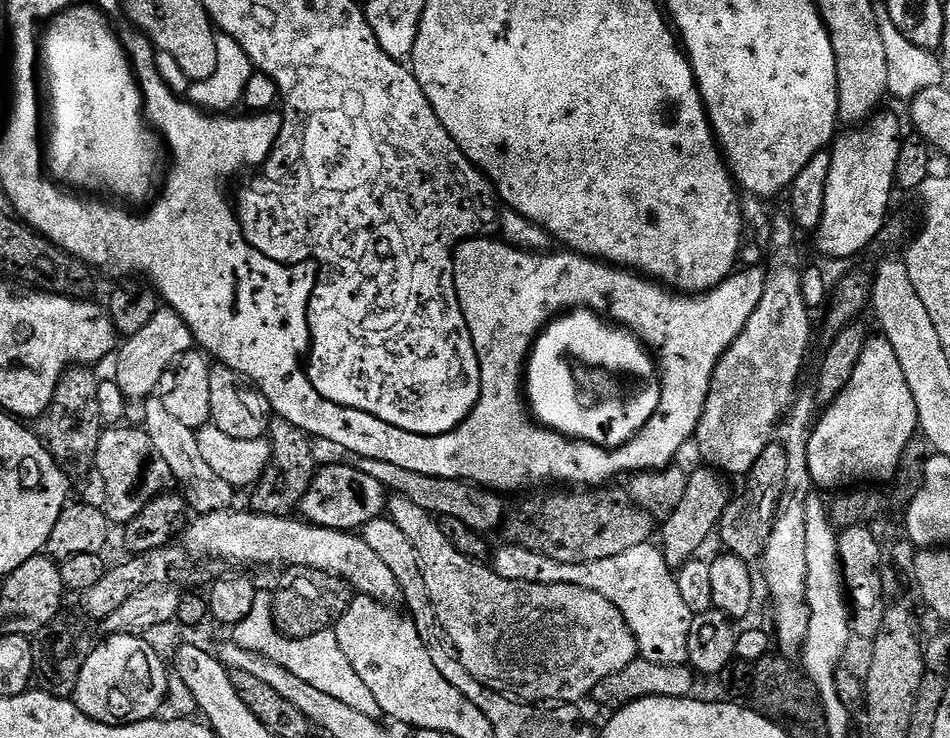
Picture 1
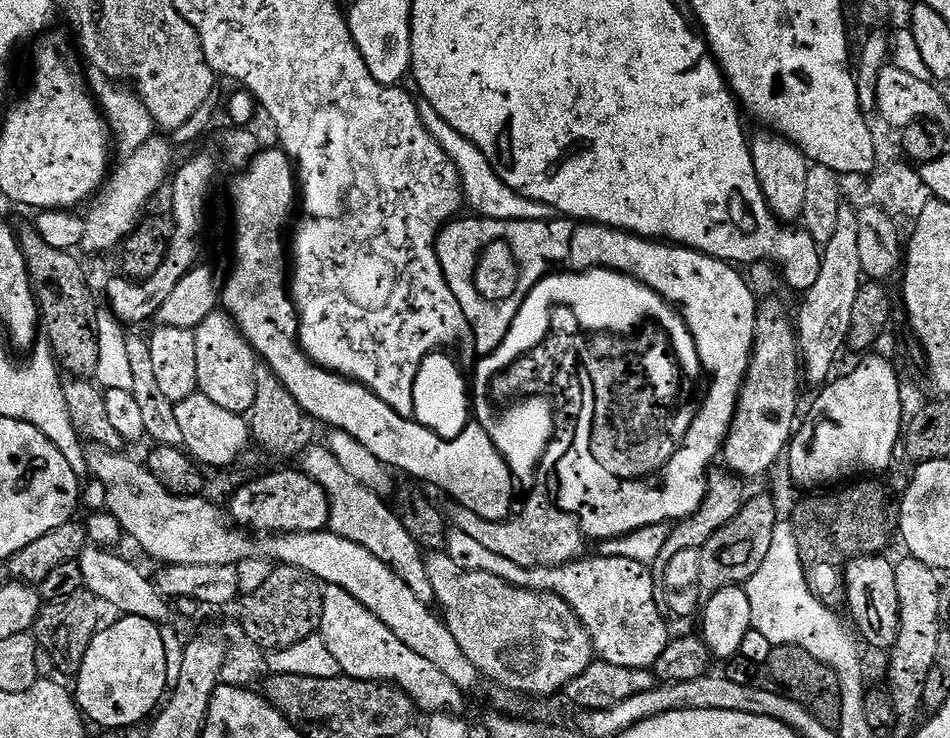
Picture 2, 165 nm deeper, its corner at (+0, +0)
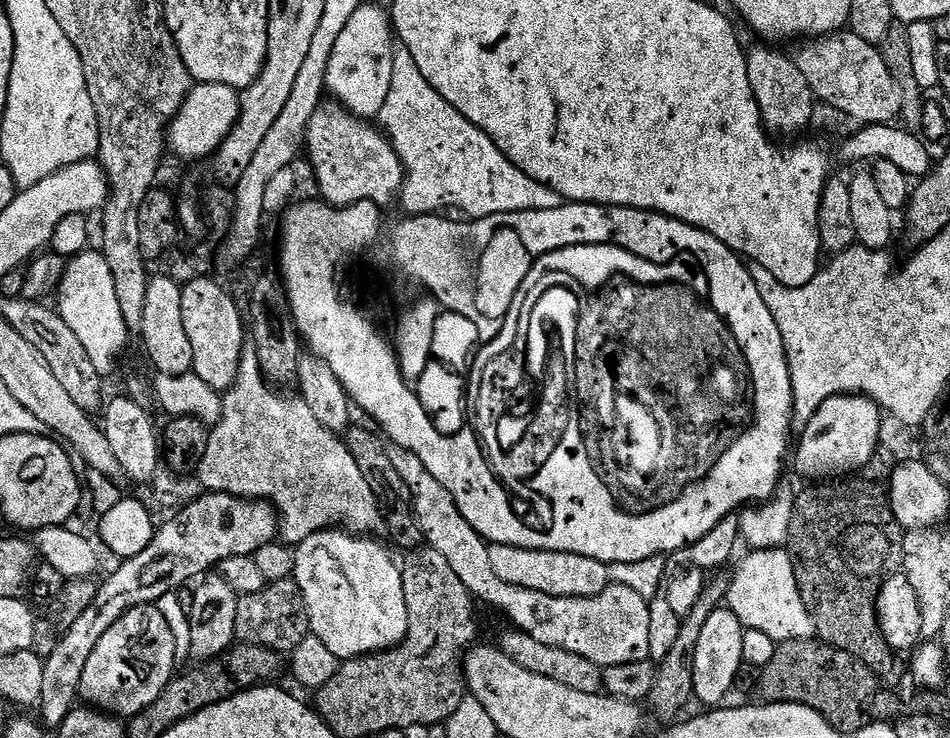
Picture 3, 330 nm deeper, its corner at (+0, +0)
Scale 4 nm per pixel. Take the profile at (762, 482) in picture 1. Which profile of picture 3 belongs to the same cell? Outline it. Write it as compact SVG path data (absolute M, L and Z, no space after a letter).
M709 579L705 583L702 590L702 598L698 598L698 603L694 606L694 610L690 610L690 614L683 617L680 621L680 629L678 630L678 638L674 642L674 646L670 649L670 654L666 654L666 658L659 661L656 669L656 681L654 682L654 690L650 690L646 704L652 712L660 720L668 720L664 722L672 722L677 719L676 715L694 700L694 654L698 650L698 638L702 634L702 626L706 626L706 618L710 618L710 614L714 614L714 610L721 607L728 599L729 581Z

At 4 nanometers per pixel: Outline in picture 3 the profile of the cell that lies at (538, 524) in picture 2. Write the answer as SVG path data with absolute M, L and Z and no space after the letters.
M488 544L490 570L510 582L510 586L526 586L526 590L538 590L558 598L594 598L609 586L608 565L582 554L551 552L541 548L519 548L505 544Z

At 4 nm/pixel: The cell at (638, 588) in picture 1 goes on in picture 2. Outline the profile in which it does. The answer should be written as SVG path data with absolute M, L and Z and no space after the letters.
M455 530L448 533L446 551L455 564L462 566L462 570L494 574L519 588L530 588L534 592L552 592L553 595L562 598L574 610L574 614L590 634L595 655L614 666L651 669L658 662L658 654L666 650L670 639L666 622L668 620L664 614L658 612L654 600L654 578L649 565L633 562L630 558L593 554L589 560L587 558L571 560L570 563L557 568L523 568L518 566L518 562L509 562L508 559L492 553L491 550L486 550L486 546L480 545L475 538Z

